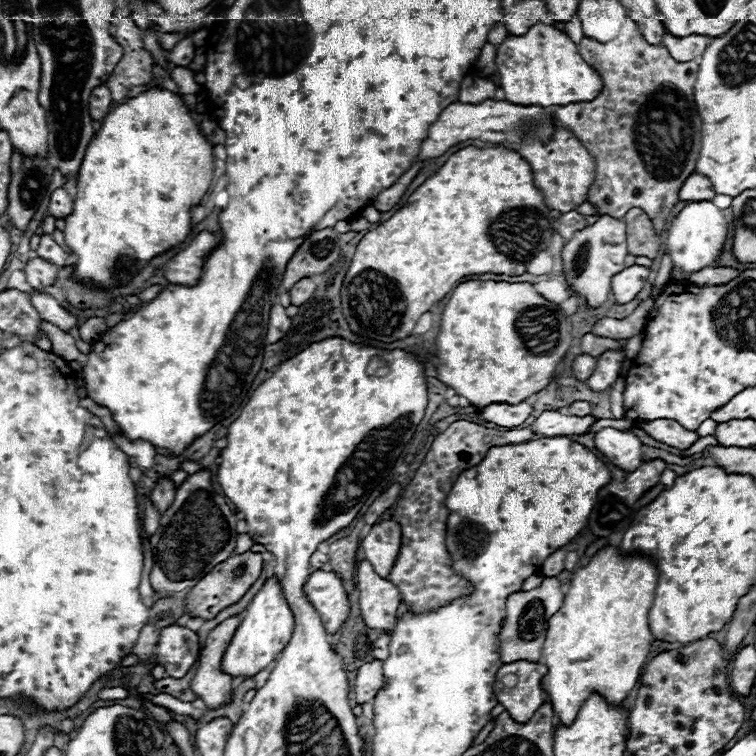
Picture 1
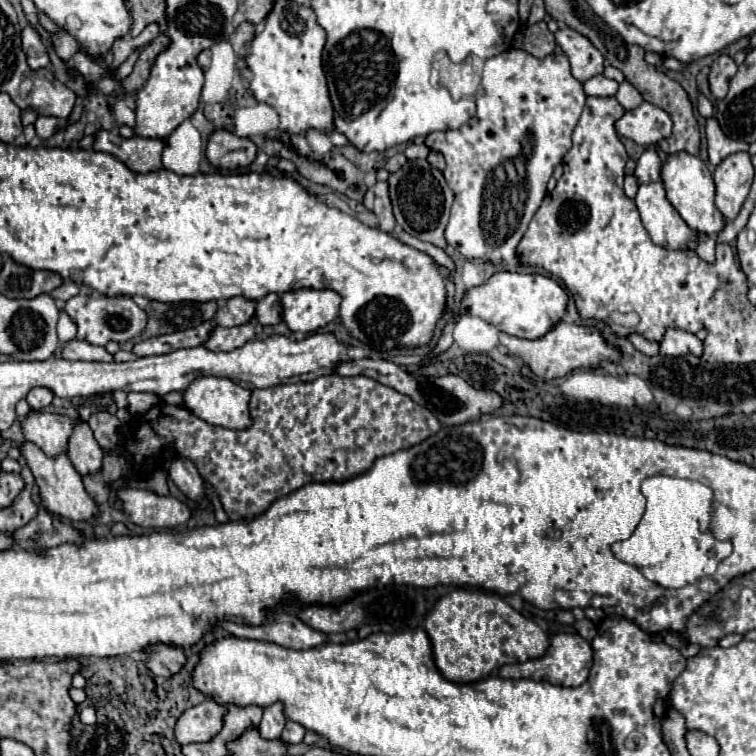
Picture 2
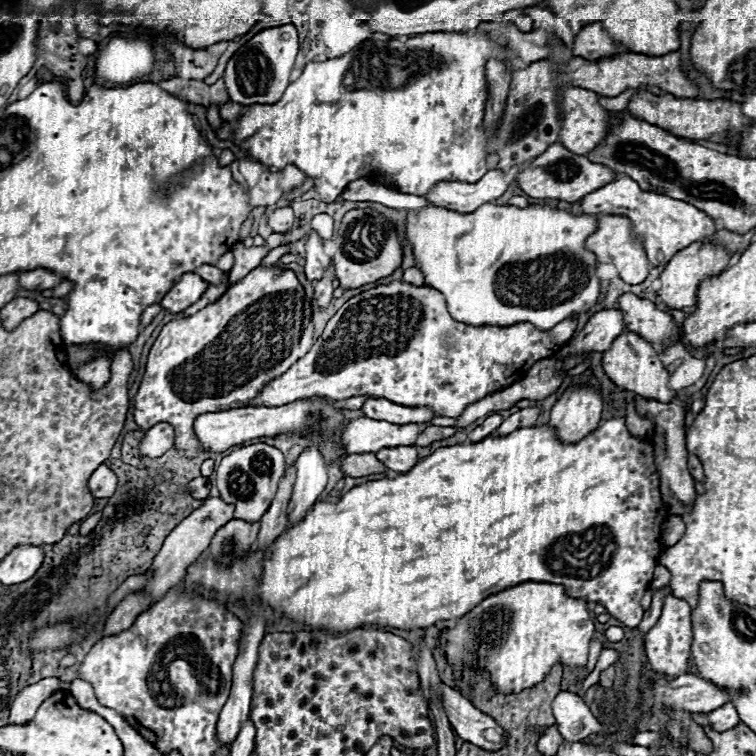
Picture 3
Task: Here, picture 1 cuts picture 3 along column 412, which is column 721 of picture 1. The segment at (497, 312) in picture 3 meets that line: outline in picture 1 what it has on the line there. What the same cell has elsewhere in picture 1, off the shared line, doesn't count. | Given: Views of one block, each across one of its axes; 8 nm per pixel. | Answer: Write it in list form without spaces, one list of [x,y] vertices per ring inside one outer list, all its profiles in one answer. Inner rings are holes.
[[[708,200],[690,202],[672,220],[670,230],[668,230],[668,238],[666,238],[666,248],[668,248],[668,254],[672,258],[674,268],[680,268],[684,276],[690,276],[692,272],[698,272],[706,266],[716,266],[714,262],[722,254],[726,234],[728,234],[728,224],[726,224],[726,218],[722,216],[720,208],[716,208]]]

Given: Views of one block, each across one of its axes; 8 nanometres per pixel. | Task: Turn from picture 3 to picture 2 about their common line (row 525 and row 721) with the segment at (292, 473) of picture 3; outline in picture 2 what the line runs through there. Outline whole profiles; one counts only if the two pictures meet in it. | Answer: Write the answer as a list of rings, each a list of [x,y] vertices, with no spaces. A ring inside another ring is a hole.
[[[276,702],[264,708],[264,716],[260,722],[260,736],[266,740],[274,740],[280,738],[282,730],[286,726],[286,716],[284,716],[284,704]]]

